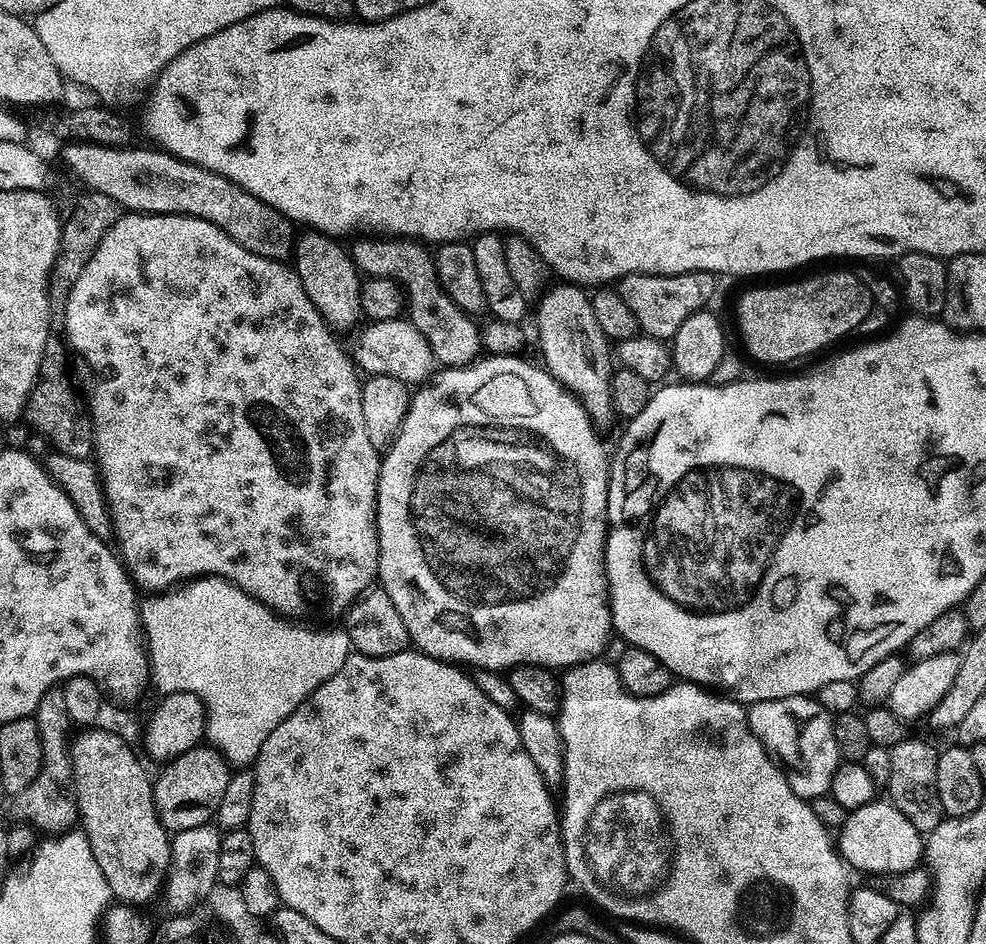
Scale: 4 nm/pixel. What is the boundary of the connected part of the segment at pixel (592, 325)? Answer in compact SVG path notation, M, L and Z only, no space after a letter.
M556 282L546 292L534 304L536 336L540 339L540 352L544 355L543 367L573 395L579 397L593 421L613 419L610 382L614 360L610 355L610 341L600 328L600 320L594 318L589 293L583 287L567 282Z

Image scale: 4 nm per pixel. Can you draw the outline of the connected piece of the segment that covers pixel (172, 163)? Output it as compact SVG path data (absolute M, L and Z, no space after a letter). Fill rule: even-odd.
M71 142L65 143L62 149L65 166L85 184L83 187L114 198L114 202L118 202L121 209L153 216L181 215L202 218L221 228L227 236L234 238L234 242L238 242L238 246L242 246L250 254L258 254L262 258L281 262L289 259L290 249L294 244L294 231L292 232L294 224L287 216L274 210L274 206L262 202L245 188L239 188L234 181L228 180L222 174L214 174L197 164L188 164L159 147L136 147L108 147L87 142Z

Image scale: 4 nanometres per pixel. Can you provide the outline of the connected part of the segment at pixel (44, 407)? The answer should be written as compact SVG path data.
M56 334L49 335L42 354L40 373L36 376L36 384L28 396L23 419L29 420L52 443L51 447L55 451L66 454L70 458L87 460L94 452L90 404L85 393L83 396L72 381L72 372L68 369L70 352L65 341L61 337L60 340Z

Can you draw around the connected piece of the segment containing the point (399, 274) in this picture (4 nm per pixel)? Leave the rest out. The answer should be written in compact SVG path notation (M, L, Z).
M416 250L414 254L416 254L416 260L406 262L406 268L388 270L388 275L390 275L390 272L394 272L394 281L403 290L408 322L415 326L422 337L427 340L433 357L441 365L459 366L471 364L473 360L477 359L478 353L481 351L480 333L478 332L472 336L473 328L468 328L468 323L473 320L473 317L469 313L463 312L440 289L433 255L428 250L422 254Z

